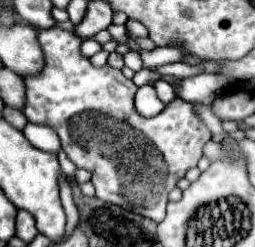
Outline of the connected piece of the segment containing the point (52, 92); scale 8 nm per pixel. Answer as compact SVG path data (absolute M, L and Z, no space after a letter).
M53 27L47 31L39 31L39 43L45 53L45 69L37 77L25 77L27 103L23 113L27 115L27 119L31 123L47 125L57 131L67 157L79 169L87 169L93 175L91 183L95 185L97 199L117 207L125 207L137 215L145 215L147 219L161 223L165 219L169 191L181 177L185 177L191 167L197 167L197 161L203 155L203 145L211 139L211 131L195 113L195 105L183 99L173 99L171 103L167 103L161 115L149 119L141 117L135 113L134 96L138 89L135 83L131 79L125 79L125 75L111 65L93 67L93 63L89 63L89 59L81 55L79 37L65 29Z

